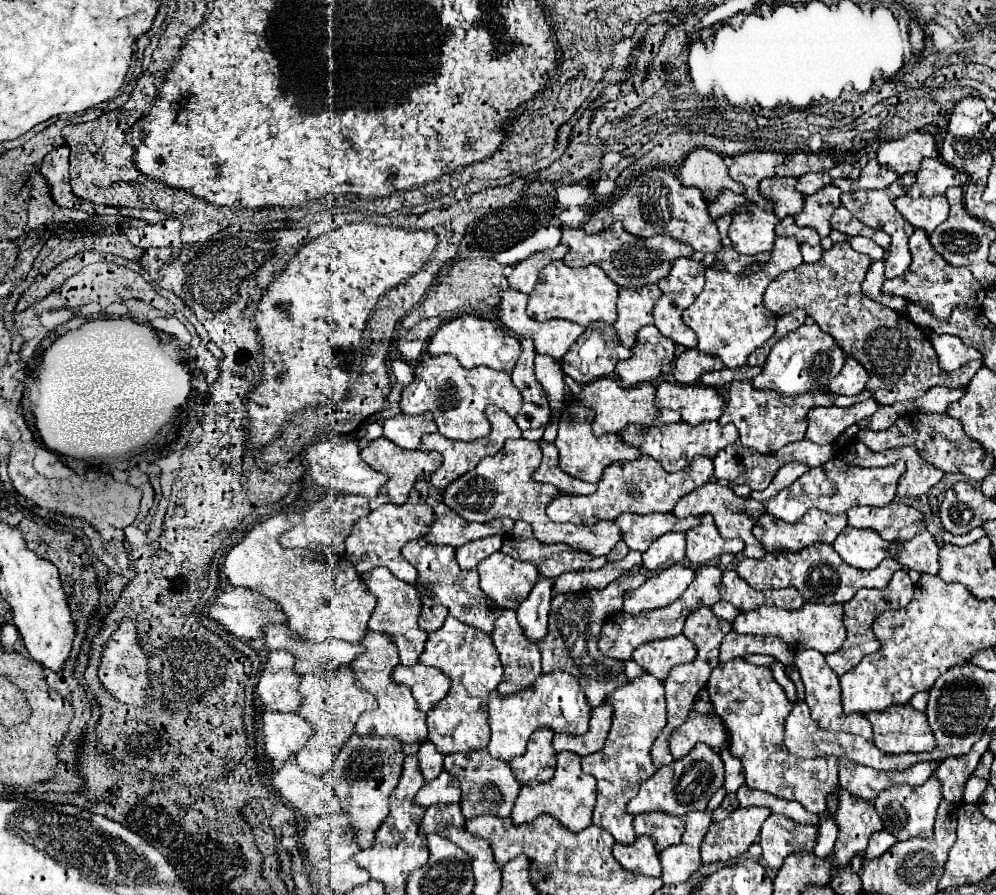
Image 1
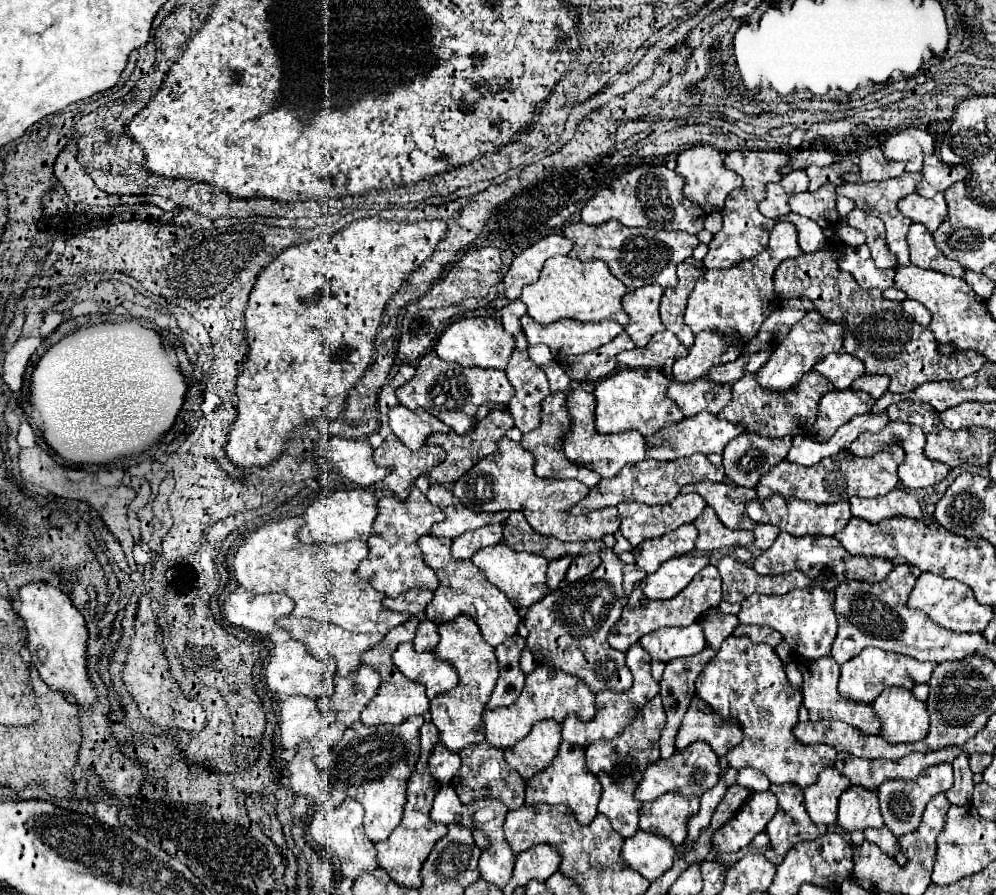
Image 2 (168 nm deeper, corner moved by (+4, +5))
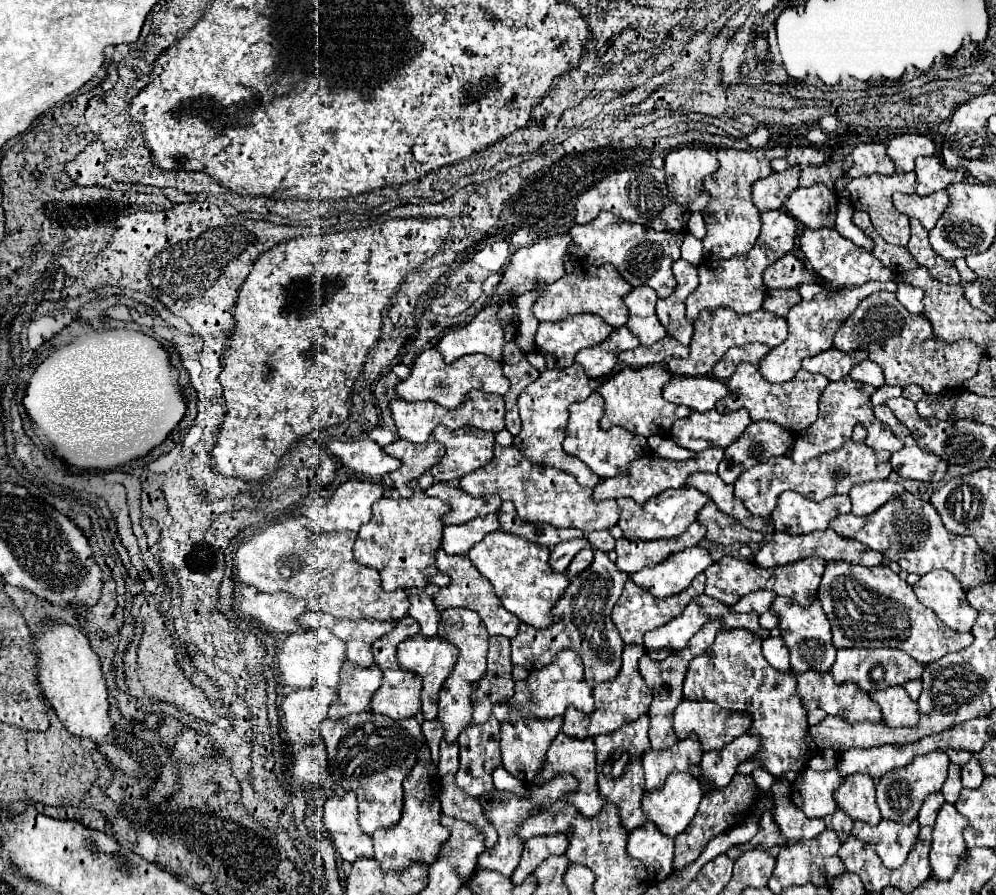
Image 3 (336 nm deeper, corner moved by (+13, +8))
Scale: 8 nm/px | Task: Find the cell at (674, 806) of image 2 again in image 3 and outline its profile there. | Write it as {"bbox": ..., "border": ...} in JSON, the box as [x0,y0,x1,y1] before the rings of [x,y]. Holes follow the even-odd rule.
{"bbox":[643,773,703,837],"border":[[[671,773],[659,789],[645,795],[643,811],[663,835],[677,837],[695,817],[701,797],[703,789],[691,773]]]}

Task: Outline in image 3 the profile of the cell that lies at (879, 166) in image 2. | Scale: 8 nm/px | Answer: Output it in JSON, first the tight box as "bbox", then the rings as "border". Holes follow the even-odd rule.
{"bbox":[847,143,895,179],"border":[[[883,143],[857,145],[851,153],[851,157],[853,157],[853,167],[847,171],[847,175],[851,179],[863,177],[863,175],[873,175],[873,173],[881,173],[881,175],[893,175],[895,173],[895,165],[887,157]]]}

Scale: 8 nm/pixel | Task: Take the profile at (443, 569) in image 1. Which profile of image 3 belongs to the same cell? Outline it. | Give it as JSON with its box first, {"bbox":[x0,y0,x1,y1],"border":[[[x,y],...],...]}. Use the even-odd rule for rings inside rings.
{"bbox":[435,549,521,639],"border":[[[439,549],[437,551],[437,569],[451,577],[451,585],[439,589],[439,593],[435,595],[435,605],[439,611],[449,609],[449,607],[475,609],[481,615],[481,621],[487,627],[489,635],[505,635],[509,639],[513,639],[517,635],[521,621],[501,605],[499,597],[493,591],[493,585],[489,583],[489,579],[479,573],[479,569],[471,563],[471,559],[467,555],[447,555],[443,549]]]}

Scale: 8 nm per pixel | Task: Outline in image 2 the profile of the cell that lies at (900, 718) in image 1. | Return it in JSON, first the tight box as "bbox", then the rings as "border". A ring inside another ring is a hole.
{"bbox":[872,688,928,742],"border":[[[888,688],[872,702],[874,714],[880,720],[880,736],[884,740],[920,742],[928,736],[926,704],[916,700],[910,690]]]}

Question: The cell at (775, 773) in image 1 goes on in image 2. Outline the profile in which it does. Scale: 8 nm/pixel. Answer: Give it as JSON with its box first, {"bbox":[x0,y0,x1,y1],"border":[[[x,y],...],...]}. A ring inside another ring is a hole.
{"bbox":[696,636,836,790],"border":[[[728,636],[718,650],[718,654],[706,664],[706,668],[700,672],[696,680],[696,696],[700,696],[704,702],[708,702],[714,712],[718,712],[724,720],[736,720],[744,732],[744,740],[728,752],[728,764],[732,768],[758,768],[762,770],[772,784],[796,784],[802,790],[808,788],[808,784],[816,782],[816,776],[826,766],[834,764],[836,750],[828,746],[804,746],[796,742],[792,734],[792,726],[798,722],[798,706],[802,702],[802,692],[788,684],[784,668],[780,658],[776,656],[774,648],[766,644],[752,644],[748,638],[734,638]]]}

